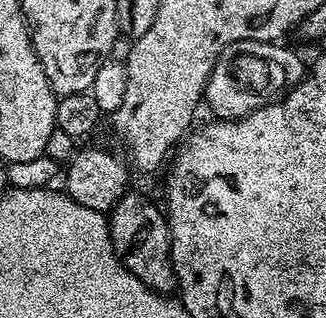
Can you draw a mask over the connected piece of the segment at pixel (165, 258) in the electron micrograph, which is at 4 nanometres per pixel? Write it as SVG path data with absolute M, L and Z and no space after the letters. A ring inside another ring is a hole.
M125 193L107 216L112 249L120 256L120 264L142 285L160 295L171 296L177 290L176 274L172 268L172 242L168 236L168 220L144 195Z

